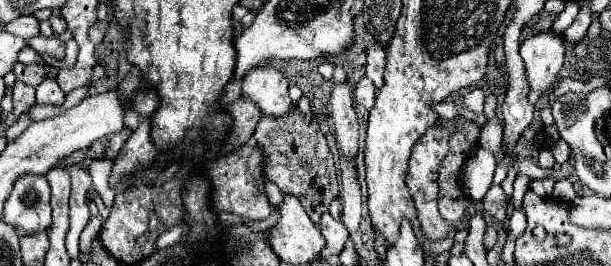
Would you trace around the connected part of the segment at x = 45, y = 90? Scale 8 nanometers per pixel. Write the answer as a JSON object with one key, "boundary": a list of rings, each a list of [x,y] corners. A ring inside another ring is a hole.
{"boundary":[[[45,79],[37,87],[37,103],[51,103],[51,105],[63,105],[65,93],[57,85],[55,79]]]}

